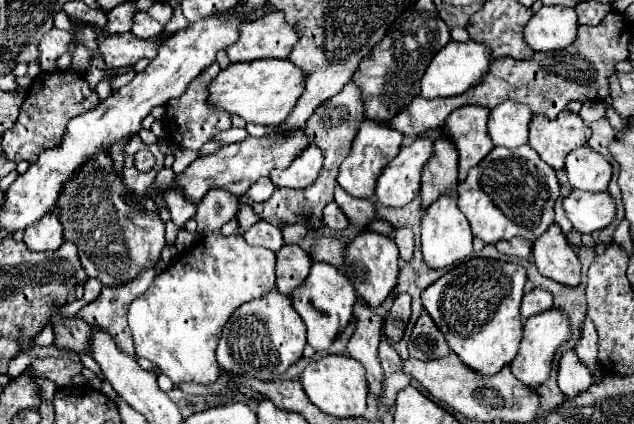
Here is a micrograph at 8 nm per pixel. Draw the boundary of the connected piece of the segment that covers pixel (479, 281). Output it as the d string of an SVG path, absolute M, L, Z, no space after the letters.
M470 258L428 286L422 292L422 306L462 364L480 376L490 376L510 364L518 352L522 338L520 300L524 284L526 270L520 264Z

